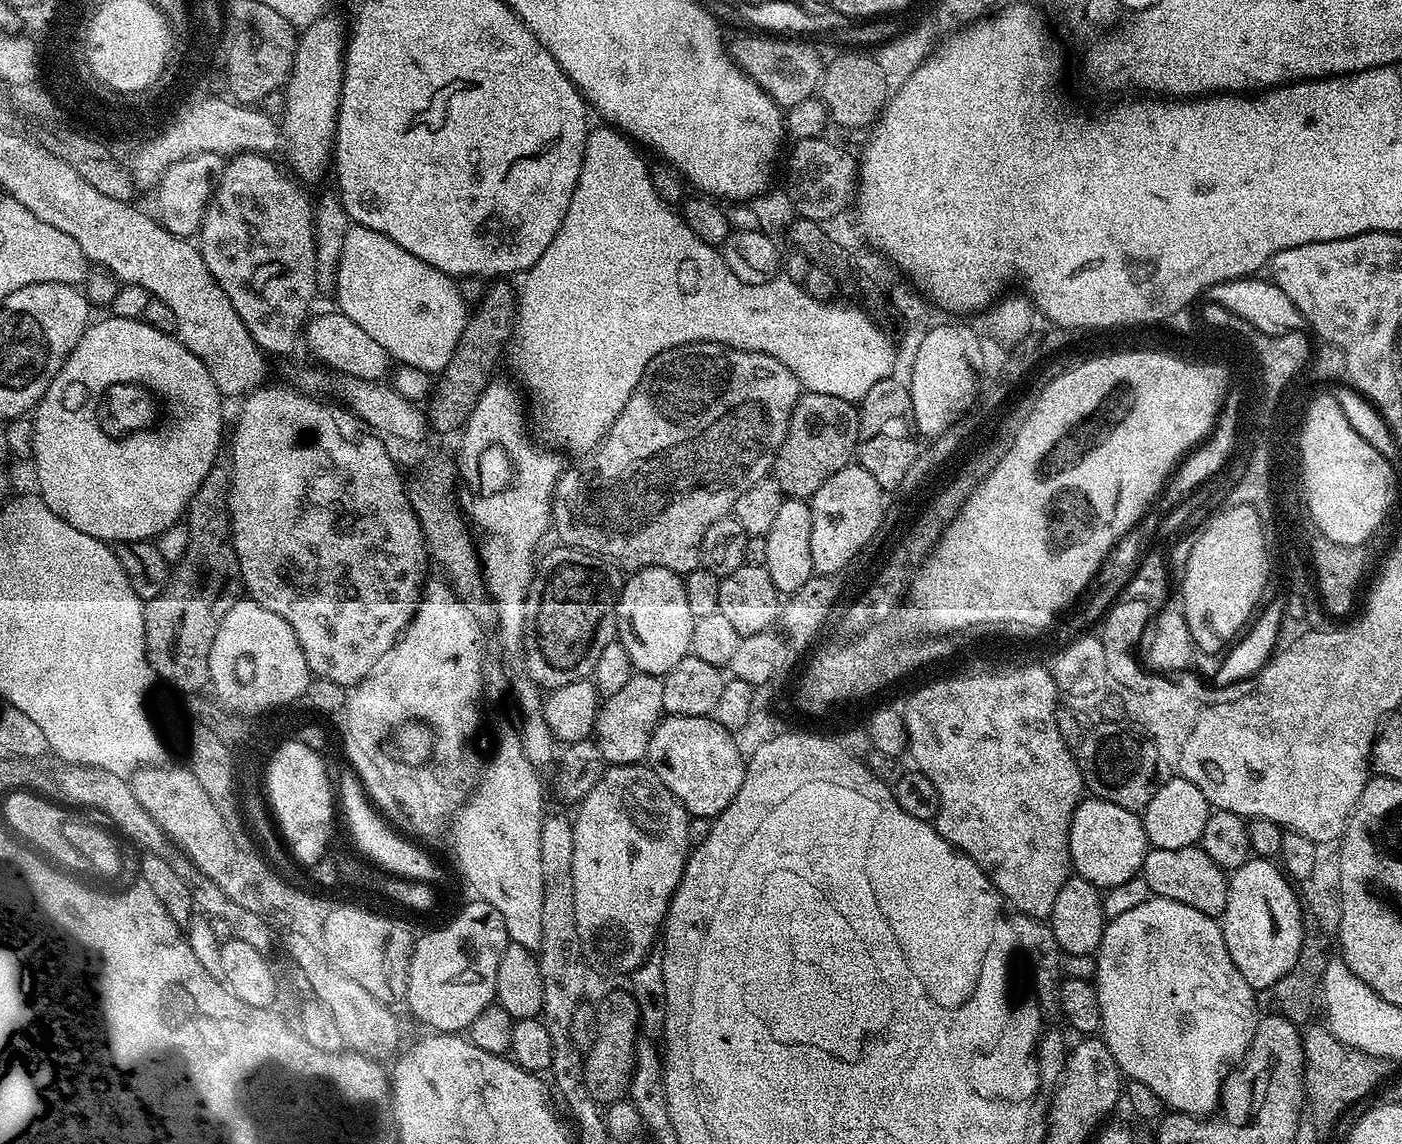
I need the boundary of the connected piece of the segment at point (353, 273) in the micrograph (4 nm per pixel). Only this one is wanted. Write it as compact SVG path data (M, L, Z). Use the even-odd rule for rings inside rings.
M352 224L345 238L346 246L342 250L342 267L340 268L340 287L334 290L334 297L340 305L339 311L346 318L350 318L350 322L354 322L357 326L362 326L362 330L366 330L366 334L370 334L370 338L374 338L374 342L378 342L378 346L382 346L382 350L388 352L389 357L396 364L405 364L406 366L414 366L423 372L433 374L443 373L444 368L450 362L450 358L454 354L454 346L458 346L458 338L464 329L464 321L466 319L466 305L457 288L457 281L453 277L448 276L444 272L434 270L434 266L430 266L426 262L422 262L422 258L414 258L414 254L410 254L406 250L402 250L402 246L398 246L398 242L390 242L390 238L386 238L386 234L378 234L374 230L370 230L361 224Z

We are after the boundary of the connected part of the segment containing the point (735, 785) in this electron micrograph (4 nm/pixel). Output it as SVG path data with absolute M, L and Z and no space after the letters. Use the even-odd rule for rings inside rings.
M665 715L650 738L646 763L688 813L692 816L715 818L722 810L726 810L726 806L730 806L730 802L738 794L744 777L746 756L735 745L733 733L726 731L712 716Z

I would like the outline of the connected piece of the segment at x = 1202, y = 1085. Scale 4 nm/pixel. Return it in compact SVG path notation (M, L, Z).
M1152 896L1146 902L1142 902L1142 906L1134 906L1134 910L1129 910L1127 914L1118 914L1118 918L1105 923L1102 942L1094 955L1096 958L1094 983L1098 994L1098 1006L1102 1010L1100 1032L1110 1054L1114 1054L1114 1062L1118 1062L1121 1073L1128 1080L1146 1082L1146 1086L1150 1086L1150 1090L1154 1090L1154 1094L1158 1094L1158 1098L1162 1098L1165 1109L1173 1112L1185 1112L1187 1116L1197 1118L1211 1117L1217 1111L1215 1108L1219 1104L1221 1107L1222 1089L1225 1087L1232 1069L1244 1059L1246 1050L1254 1038L1258 1019L1257 993L1246 982L1246 978L1242 978L1238 966L1234 966L1234 962L1226 950L1223 927L1213 917L1202 914L1202 910L1194 910L1194 906L1186 906L1182 902L1174 902L1170 898Z

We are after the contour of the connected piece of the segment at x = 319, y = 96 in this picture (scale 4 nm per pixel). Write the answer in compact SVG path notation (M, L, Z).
M331 14L319 16L309 28L299 33L296 42L294 66L282 92L282 144L285 149L288 147L287 167L304 182L322 179L334 160L345 51L346 24Z

